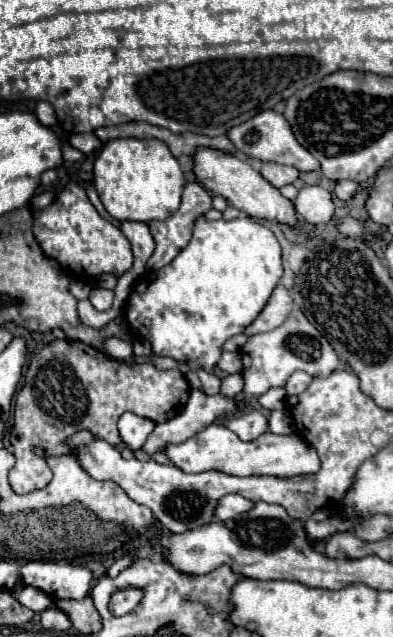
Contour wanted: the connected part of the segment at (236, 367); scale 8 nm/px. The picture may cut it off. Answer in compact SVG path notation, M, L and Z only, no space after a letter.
M222 353L220 361L218 361L218 367L232 375L232 373L240 373L242 371L242 363L240 363L240 355L238 353Z

